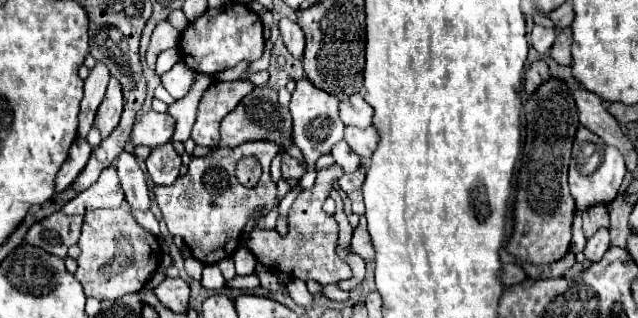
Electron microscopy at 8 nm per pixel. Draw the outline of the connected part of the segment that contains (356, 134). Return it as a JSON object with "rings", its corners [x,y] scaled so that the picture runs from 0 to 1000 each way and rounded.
{"rings":[[[542,399],[539,412],[539,443],[545,450],[545,462],[564,487],[571,506],[577,506],[592,456],[592,418],[586,412],[586,399],[577,406],[558,406],[558,399]]]}

